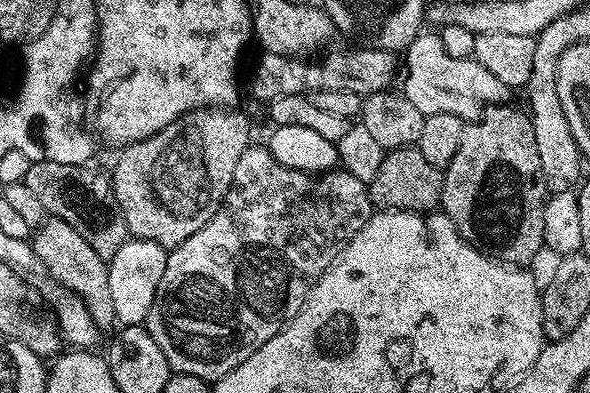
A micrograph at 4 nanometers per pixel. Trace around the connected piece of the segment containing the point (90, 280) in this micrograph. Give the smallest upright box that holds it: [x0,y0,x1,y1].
[30,216,117,331]

